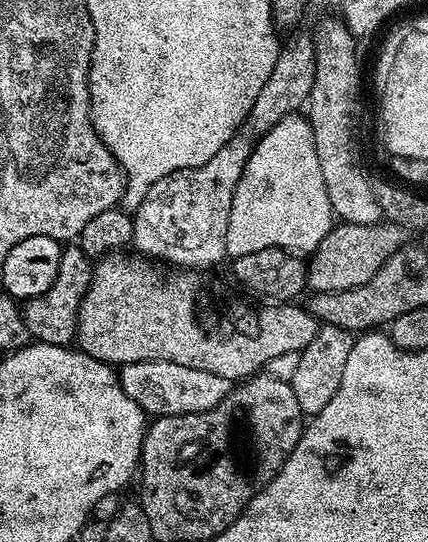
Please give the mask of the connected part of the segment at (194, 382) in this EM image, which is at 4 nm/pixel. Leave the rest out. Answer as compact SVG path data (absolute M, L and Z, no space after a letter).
M140 361L123 365L119 369L119 378L123 391L139 403L146 415L154 418L207 411L218 405L231 388L231 383L223 379L223 375L211 375L211 371L199 371L170 361Z

